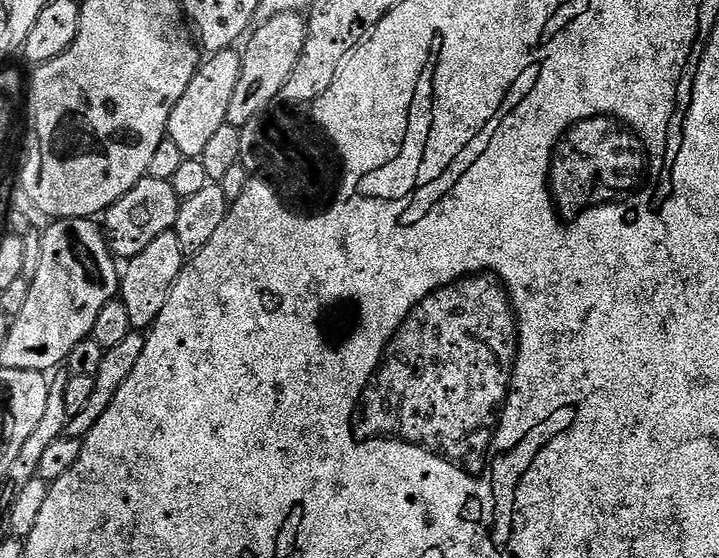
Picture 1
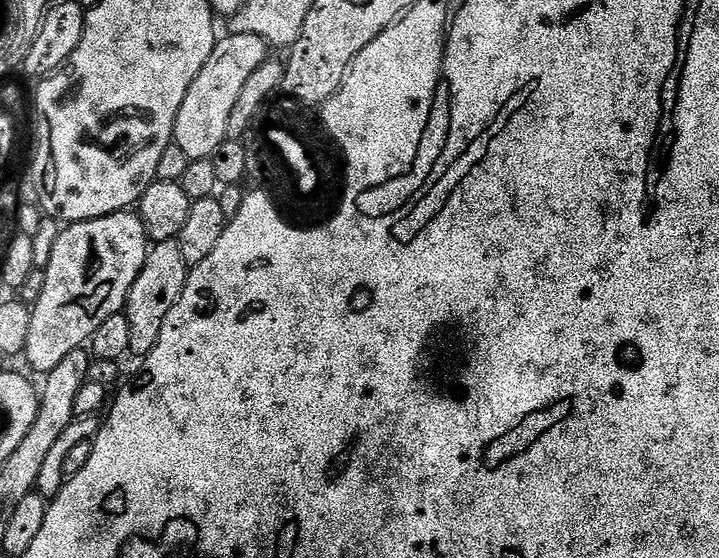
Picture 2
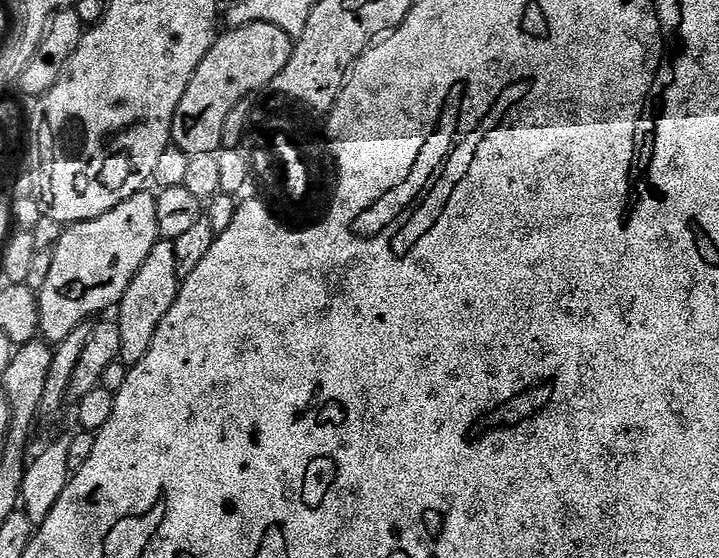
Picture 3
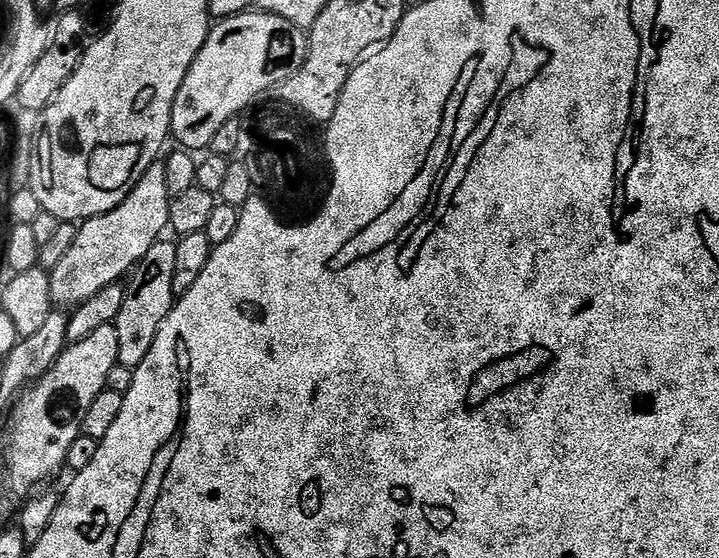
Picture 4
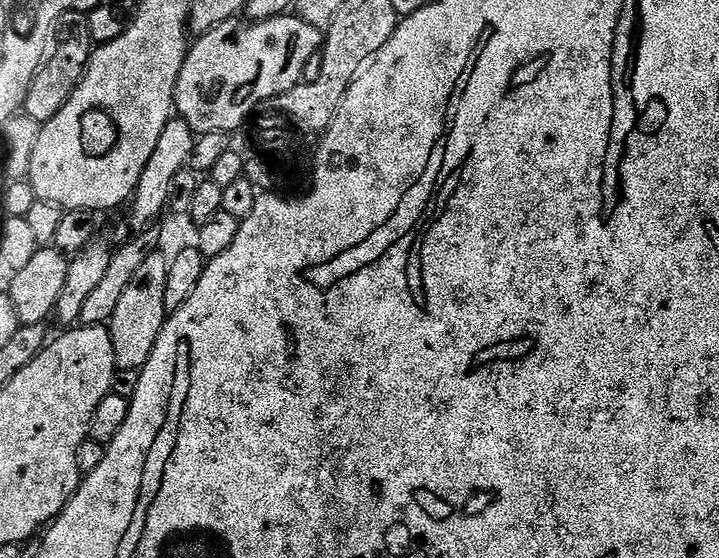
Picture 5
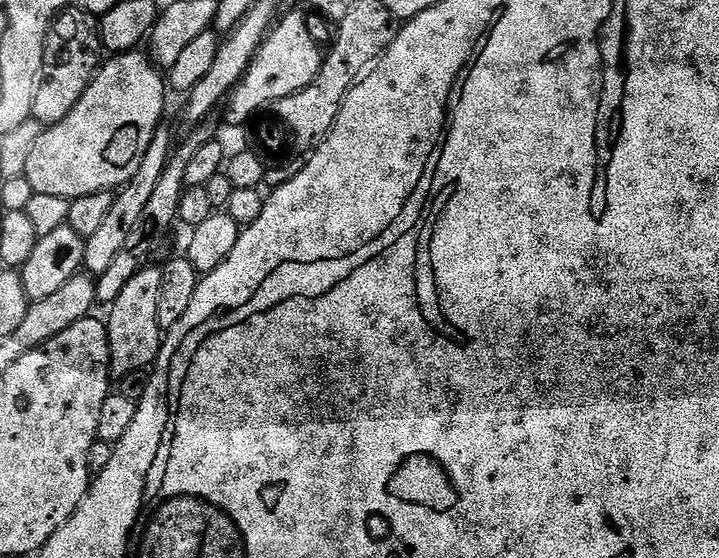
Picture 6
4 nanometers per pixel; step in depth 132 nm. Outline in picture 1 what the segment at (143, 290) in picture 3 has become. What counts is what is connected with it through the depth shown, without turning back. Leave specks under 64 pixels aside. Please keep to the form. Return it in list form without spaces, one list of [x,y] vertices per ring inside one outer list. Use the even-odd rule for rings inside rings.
[[[170,231],[166,234],[158,234],[158,238],[154,238],[154,242],[146,246],[146,250],[142,250],[142,254],[138,254],[123,265],[118,296],[123,300],[126,311],[130,313],[133,329],[151,329],[158,314],[162,314],[162,306],[166,306],[185,263],[186,257],[182,245],[178,243],[178,234]]]

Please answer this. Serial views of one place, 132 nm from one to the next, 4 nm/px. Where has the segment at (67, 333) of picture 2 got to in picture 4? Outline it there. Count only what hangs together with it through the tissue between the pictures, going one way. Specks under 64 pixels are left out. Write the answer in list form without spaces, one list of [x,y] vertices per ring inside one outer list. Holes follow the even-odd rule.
[[[157,162],[150,166],[150,170],[146,170],[146,174],[142,174],[138,186],[130,190],[130,194],[117,208],[83,221],[76,229],[74,246],[70,246],[66,258],[62,258],[62,262],[58,262],[58,266],[50,274],[53,305],[64,310],[72,310],[76,305],[94,298],[98,290],[106,290],[106,286],[121,283],[140,260],[146,258],[146,250],[150,250],[150,246],[157,244],[162,230],[168,226],[172,197],[170,190],[166,190],[166,170],[163,163]]]

